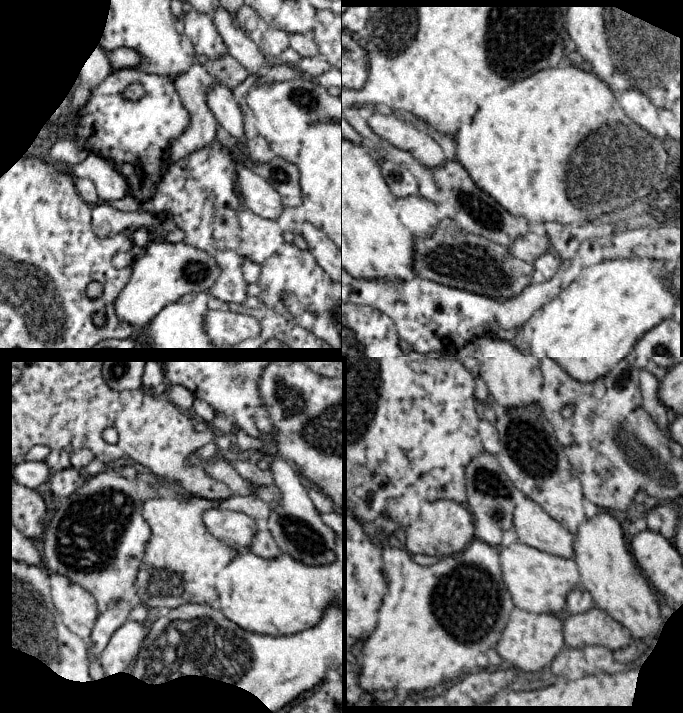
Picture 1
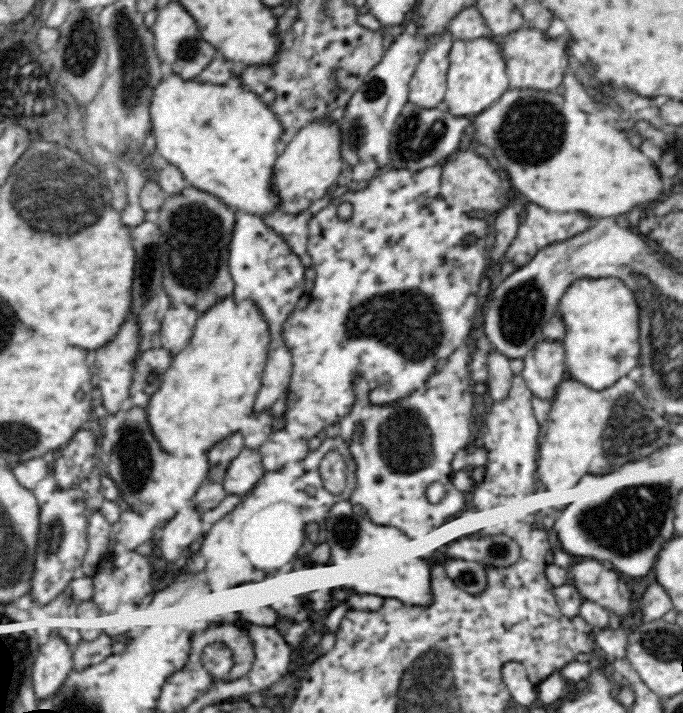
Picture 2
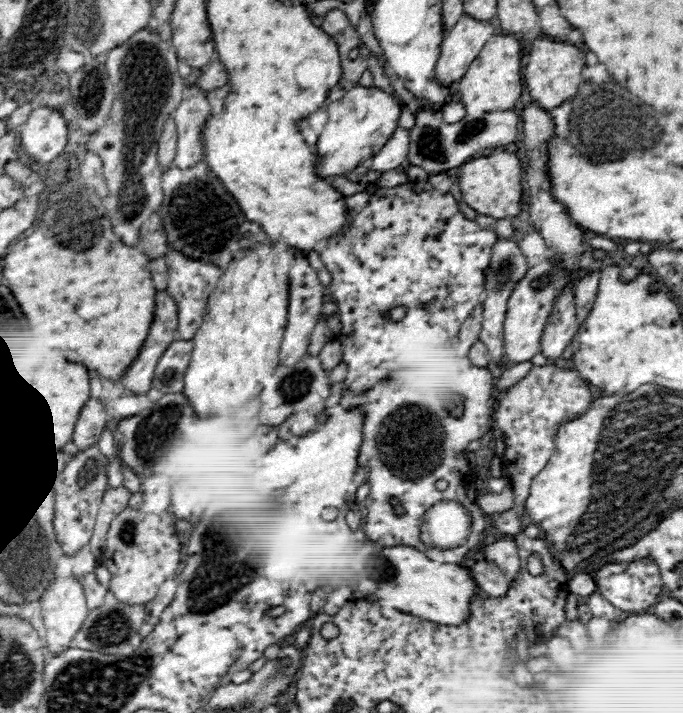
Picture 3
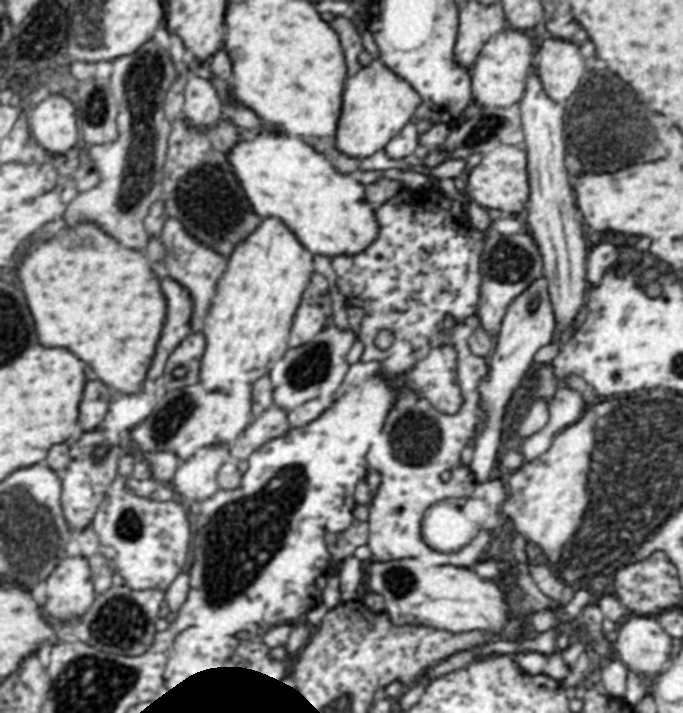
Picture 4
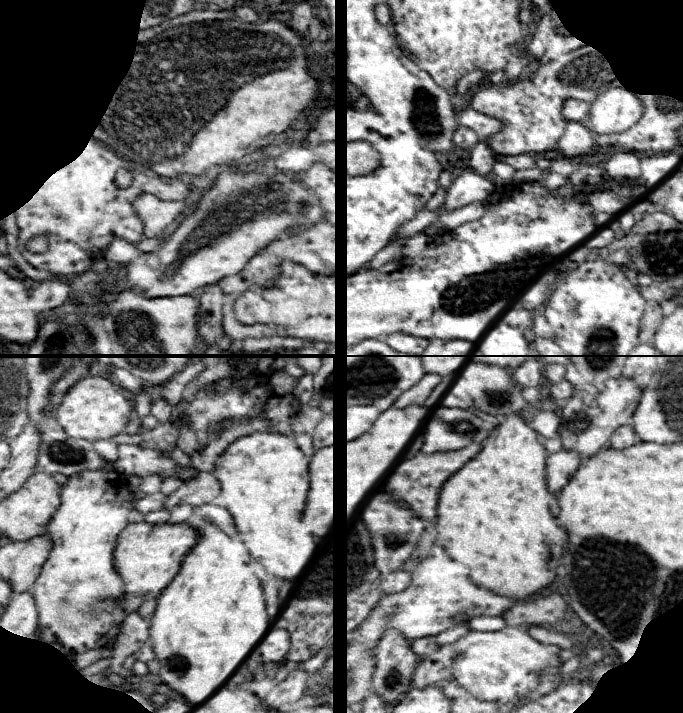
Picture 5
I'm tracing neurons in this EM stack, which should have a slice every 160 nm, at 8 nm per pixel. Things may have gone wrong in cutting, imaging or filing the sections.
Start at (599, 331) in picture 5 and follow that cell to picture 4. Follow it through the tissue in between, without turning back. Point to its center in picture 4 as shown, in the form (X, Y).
(148, 541)

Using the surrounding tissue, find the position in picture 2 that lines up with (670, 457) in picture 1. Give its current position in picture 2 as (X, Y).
(296, 6)

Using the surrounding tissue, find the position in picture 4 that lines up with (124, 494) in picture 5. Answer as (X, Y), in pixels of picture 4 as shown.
(442, 126)

